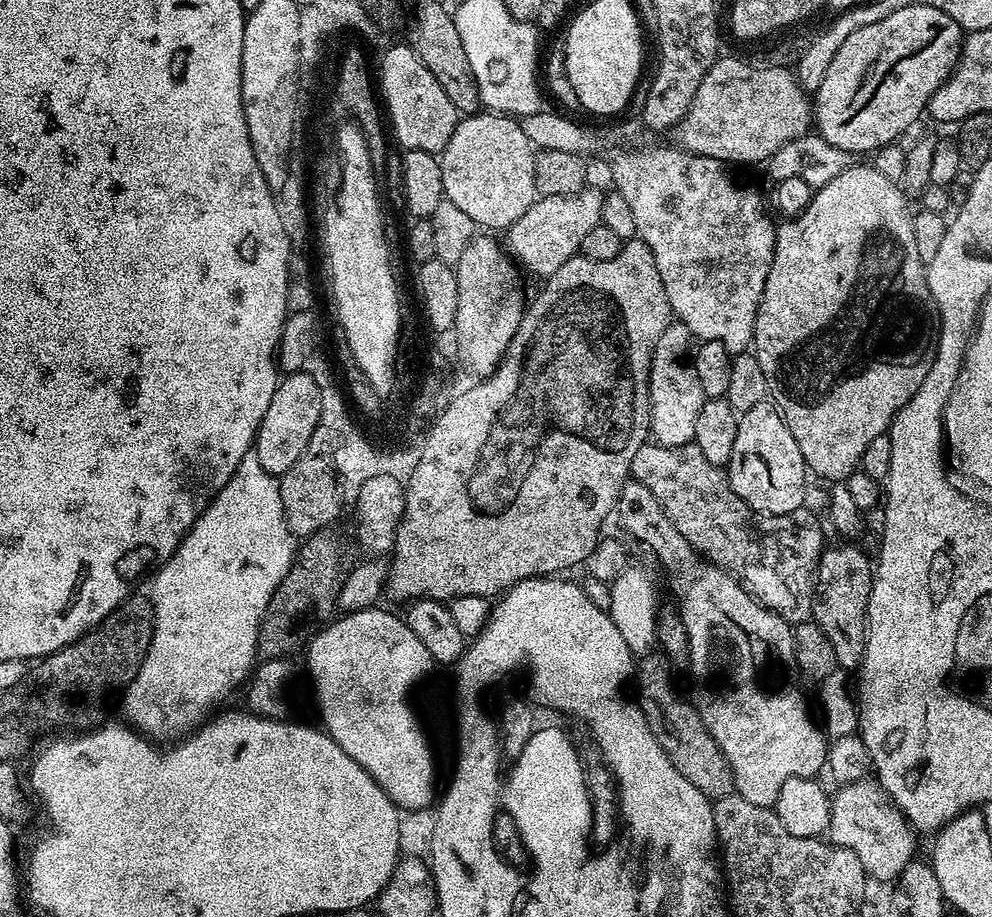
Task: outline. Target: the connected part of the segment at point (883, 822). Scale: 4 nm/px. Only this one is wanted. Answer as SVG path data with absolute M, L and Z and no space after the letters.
M865 778L855 780L853 784L846 784L835 789L831 797L832 813L828 819L827 839L838 848L845 848L860 859L865 873L876 880L895 881L906 870L908 864L913 863L916 852L917 833L914 831L908 819L900 813L898 807L889 796L884 793L883 786L875 779Z

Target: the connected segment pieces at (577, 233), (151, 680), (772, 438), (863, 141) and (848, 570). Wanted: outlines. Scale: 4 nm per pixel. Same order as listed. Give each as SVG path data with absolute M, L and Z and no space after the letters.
M585 186L578 194L570 194L569 196L541 196L537 198L530 206L530 210L526 210L526 214L522 214L522 218L518 218L518 222L514 222L506 229L506 236L508 236L506 248L511 259L521 269L524 267L526 271L540 276L539 278L546 278L550 274L554 274L554 270L558 270L558 266L562 266L562 262L566 262L571 256L579 253L582 238L586 238L586 234L590 234L590 230L594 230L594 226L601 223L600 215L604 198L605 193L603 191L595 192L592 186Z
M253 451L247 452L242 458L238 470L234 470L230 482L226 482L224 489L217 496L212 497L212 501L205 508L204 513L196 519L192 529L181 540L178 550L168 561L159 565L158 571L155 573L157 576L152 580L152 592L150 591L152 609L154 610L152 645L148 652L143 653L140 669L134 678L134 682L126 685L122 692L122 704L124 700L125 716L123 716L123 719L131 727L156 742L179 741L181 738L195 732L201 724L205 723L217 711L217 709L215 710L216 704L222 703L240 683L243 685L249 679L250 673L253 671L254 665L258 660L256 643L260 637L260 620L264 616L264 611L274 594L274 590L278 590L282 578L286 578L286 574L292 565L292 560L296 557L297 547L297 537L293 536L290 529L286 526L286 518L282 510L282 494L280 493L279 479L271 476L262 468Z
M759 404L739 413L739 418L734 454L730 454L730 462L726 466L734 494L738 494L738 498L742 498L742 502L746 502L754 512L762 512L766 516L786 514L805 507L806 469L802 450L798 450L798 442L794 442L794 434L790 434L790 426L786 426L775 404Z
M902 6L902 10L894 10L890 18L882 18L882 22L874 22L874 26L862 26L862 30L854 30L838 54L834 54L834 62L826 66L826 74L819 88L814 92L814 128L820 137L830 146L838 146L838 150L849 154L865 152L871 154L876 149L899 141L900 135L921 115L925 115L928 100L948 80L948 75L960 59L962 30L950 14L942 14L942 10L934 10L934 6Z
M840 542L825 547L820 553L820 564L816 567L816 595L812 602L812 616L816 625L830 638L830 646L834 646L834 658L837 665L844 670L859 669L864 657L864 647L868 637L868 599L872 589L872 578L874 575L874 564L860 548L855 548L852 542Z

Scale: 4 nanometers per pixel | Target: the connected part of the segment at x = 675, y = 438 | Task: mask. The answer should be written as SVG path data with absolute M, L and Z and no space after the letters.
M669 323L662 338L658 338L658 346L654 350L652 365L648 371L650 436L655 443L667 448L693 443L698 410L702 410L706 399L702 386L698 386L698 374L692 369L688 357L688 340L690 341L690 333L684 324Z

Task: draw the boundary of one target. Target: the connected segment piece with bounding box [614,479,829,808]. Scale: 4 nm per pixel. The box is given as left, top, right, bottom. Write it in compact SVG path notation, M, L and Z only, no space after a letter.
M629 479L620 490L614 512L617 517L620 515L621 526L660 559L672 579L672 588L680 599L678 611L688 639L689 667L686 672L688 676L692 675L690 699L730 766L735 793L754 805L773 807L786 778L819 777L819 772L825 771L828 758L829 741L825 729L818 723L817 717L815 720L808 713L808 704L796 689L798 680L794 675L792 659L793 625L777 612L764 607L736 577L709 564L694 551L688 539L672 525L670 518L666 518L654 494L650 494L642 482Z

